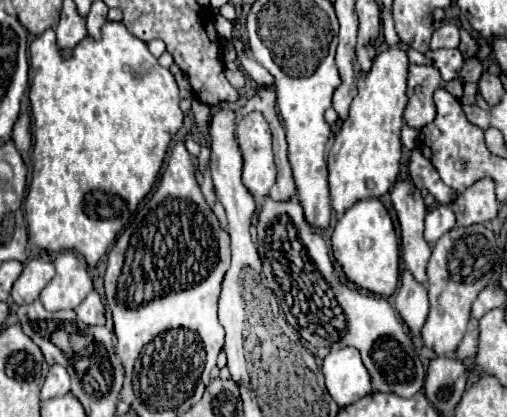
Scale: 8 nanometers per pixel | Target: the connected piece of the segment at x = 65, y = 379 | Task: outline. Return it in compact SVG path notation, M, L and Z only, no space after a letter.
M54 364L46 376L44 386L42 386L42 400L60 398L66 392L70 392L70 376L68 376L66 368Z

